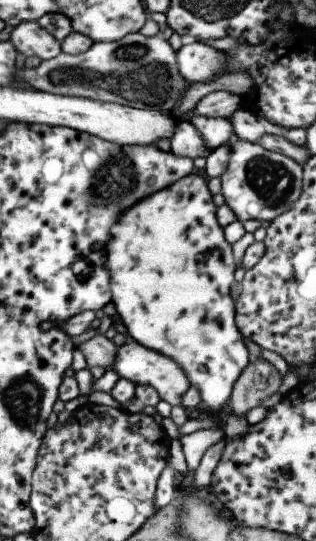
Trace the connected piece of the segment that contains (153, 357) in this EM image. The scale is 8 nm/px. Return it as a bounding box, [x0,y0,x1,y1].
[113,339,194,407]

